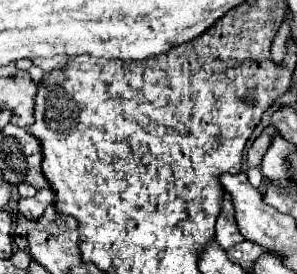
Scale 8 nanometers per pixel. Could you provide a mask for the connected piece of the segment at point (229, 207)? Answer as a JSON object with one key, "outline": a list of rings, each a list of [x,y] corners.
{"outline":[[[225,193],[225,201],[223,201],[223,211],[217,217],[217,235],[215,235],[217,243],[223,249],[229,249],[237,243],[243,241],[243,235],[239,233],[239,227],[235,223],[235,215],[233,215],[233,203],[231,203],[231,195]]]}

